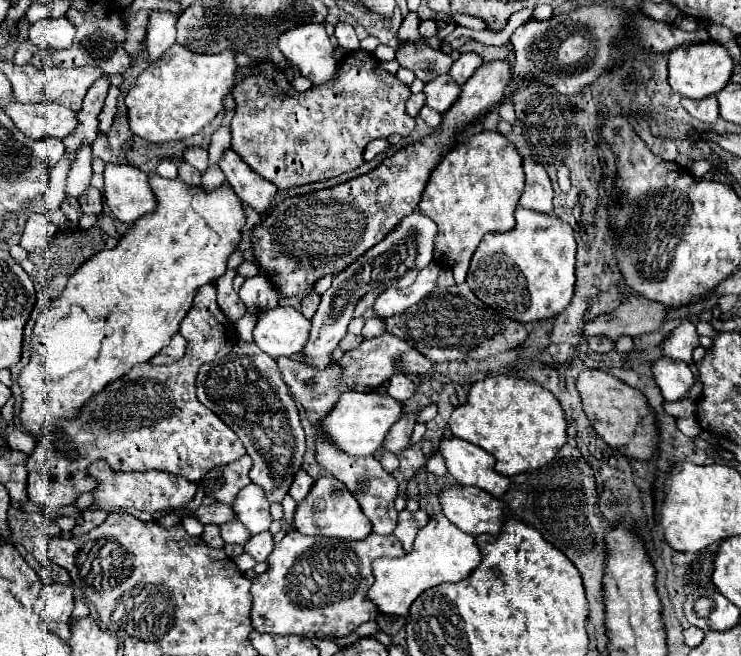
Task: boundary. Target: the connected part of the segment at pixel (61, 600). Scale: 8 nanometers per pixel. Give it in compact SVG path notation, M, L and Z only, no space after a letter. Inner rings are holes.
M49 584L43 586L35 612L47 622L69 622L73 612L73 590L65 584Z

